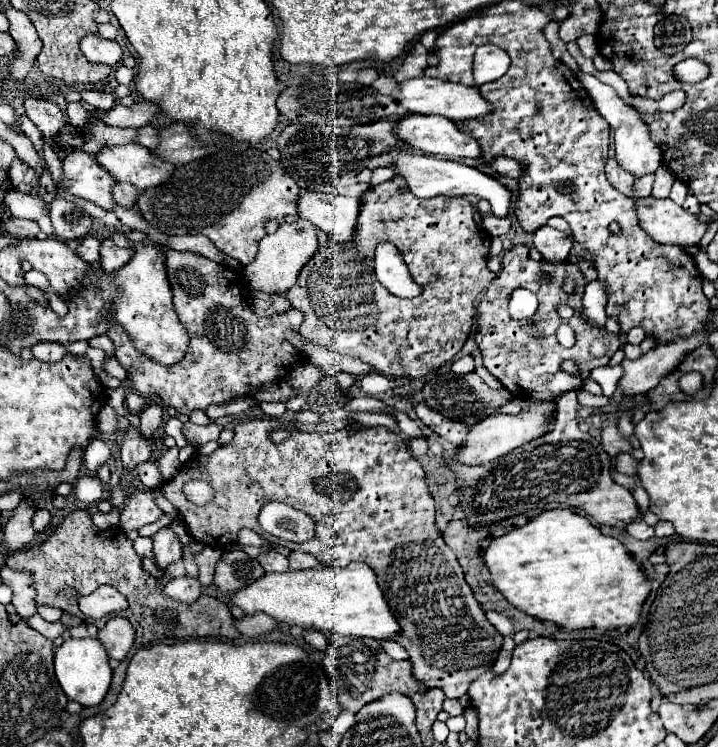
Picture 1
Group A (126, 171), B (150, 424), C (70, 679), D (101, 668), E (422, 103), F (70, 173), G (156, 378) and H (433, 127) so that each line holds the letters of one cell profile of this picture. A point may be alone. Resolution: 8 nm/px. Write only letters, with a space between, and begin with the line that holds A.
A
B
C D
E
F
G
H

